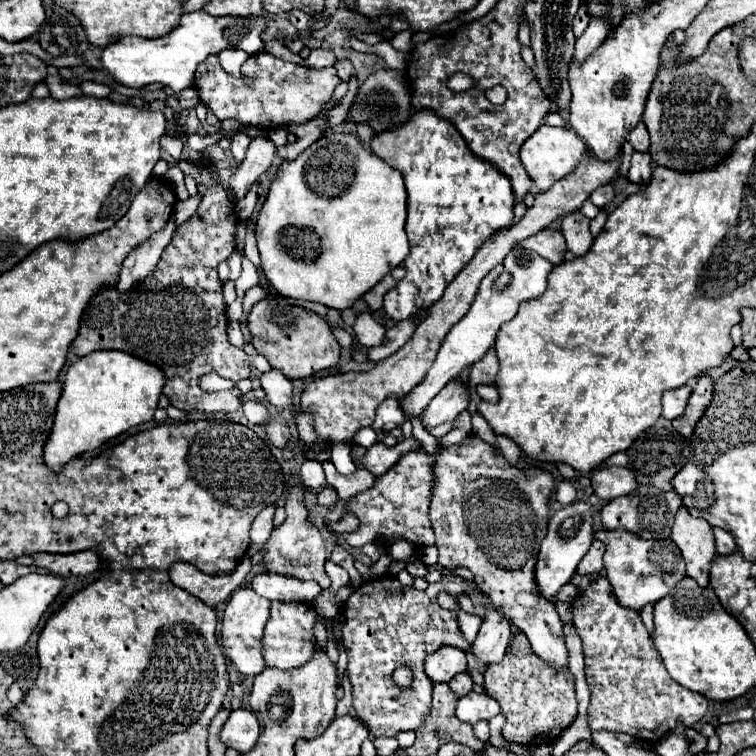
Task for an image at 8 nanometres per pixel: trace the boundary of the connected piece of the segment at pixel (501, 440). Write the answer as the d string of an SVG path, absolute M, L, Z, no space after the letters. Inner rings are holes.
M502 434L496 436L496 442L498 442L498 448L502 450L502 454L506 456L506 460L510 464L518 464L518 460L520 460L520 448L516 446L516 442L510 440L508 436L502 436Z

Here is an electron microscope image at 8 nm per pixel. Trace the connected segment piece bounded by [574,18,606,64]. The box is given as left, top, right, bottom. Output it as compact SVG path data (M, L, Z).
M592 18L584 34L576 40L576 52L574 52L574 62L582 64L592 52L598 50L602 40L606 38L606 20Z

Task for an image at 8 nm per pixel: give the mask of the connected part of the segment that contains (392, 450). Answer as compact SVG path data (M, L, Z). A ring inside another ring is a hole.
M416 438L400 440L396 446L386 446L382 442L376 442L368 448L366 456L362 458L362 464L366 470L370 470L374 476L386 474L404 454L420 450L420 442Z

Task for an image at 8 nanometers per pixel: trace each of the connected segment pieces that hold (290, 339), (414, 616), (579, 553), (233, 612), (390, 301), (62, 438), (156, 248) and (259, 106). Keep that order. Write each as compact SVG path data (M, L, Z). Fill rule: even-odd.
M260 300L248 314L248 330L258 354L264 354L270 366L284 372L290 380L308 378L320 370L334 368L340 362L340 344L336 342L330 324L312 310Z
M390 576L382 578L370 578L366 580L358 590L350 594L350 598L344 604L344 648L348 652L348 674L352 682L352 698L354 698L354 710L360 720L364 720L370 728L370 732L380 738L380 736L396 736L402 730L416 730L422 726L422 722L430 714L432 706L432 680L424 672L424 660L428 654L438 650L442 644L456 644L462 650L470 650L470 642L464 638L458 626L458 610L446 610L438 604L438 594L446 592L450 594L456 602L458 596L468 594L468 582L462 576L442 576L440 582L430 584L426 590L416 590L414 586L400 586L400 594L396 584L388 586L390 590L382 594L382 582L394 582ZM398 666L410 666L414 668L414 684L412 684L412 698L414 700L400 700L402 692L400 688L390 680L390 674Z
M582 500L556 510L554 516L550 518L548 534L546 534L546 538L540 544L540 552L538 552L538 560L536 560L536 568L534 568L534 580L536 580L538 592L546 600L552 602L554 596L560 592L560 588L576 572L578 562L582 560L582 556L588 552L588 548L592 544L592 534L594 534L592 526L594 526L592 508L586 502L582 502Z
M250 586L236 590L226 604L224 620L222 620L222 646L230 662L244 676L256 676L266 668L262 656L262 638L264 638L264 626L268 622L268 616L270 616L270 600L254 594Z
M430 108L412 110L410 118L394 130L384 130L372 136L370 142L374 154L388 160L396 170L402 172L406 190L408 190L408 220L406 234L410 238L410 254L404 260L406 276L384 296L384 312L386 318L406 320L418 308L428 308L436 300L442 298L450 280L472 260L478 244L496 232L498 228L506 228L514 218L514 192L510 186L510 178L504 176L494 164L484 158L478 158L456 130L456 126L436 116Z
M102 350L78 358L64 376L64 390L56 408L54 428L46 442L44 460L48 468L60 472L60 466L70 458L96 450L100 444L132 426L150 422L158 408L164 384L166 374L158 366L122 350Z
M174 216L170 218L170 224L158 232L158 236L152 236L150 242L142 244L142 248L136 248L130 252L130 256L122 264L120 280L118 280L118 294L124 294L132 290L138 282L142 282L150 272L154 272L162 250L168 246L170 238L174 234Z
M264 50L248 56L248 60L242 64L242 74L256 76L256 86L246 86L242 80L236 80L222 68L218 56L212 54L202 64L198 64L194 74L194 88L198 90L202 104L212 110L218 120L238 120L264 132L270 132L278 126L306 124L308 120L316 118L340 84L340 78L332 66L314 70L286 62Z

